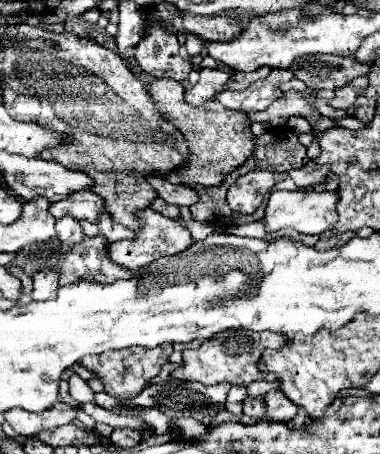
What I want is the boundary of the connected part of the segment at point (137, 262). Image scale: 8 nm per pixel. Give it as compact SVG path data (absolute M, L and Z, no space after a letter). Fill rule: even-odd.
M144 208L144 210L138 210L136 212L136 220L138 220L138 232L134 234L134 238L126 238L126 240L120 240L120 242L108 242L108 256L114 264L118 266L124 266L124 268L130 268L130 270L138 270L162 256L172 256L172 254L178 254L182 250L186 250L190 244L192 244L192 238L190 238L190 232L186 228L182 228L178 222L150 210L150 208Z

